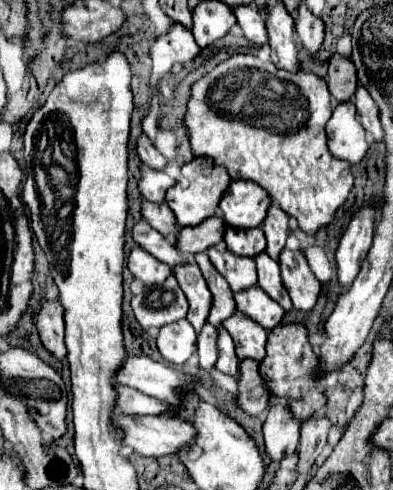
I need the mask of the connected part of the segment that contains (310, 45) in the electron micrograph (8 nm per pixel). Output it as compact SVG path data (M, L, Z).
M302 2L302 10L298 10L296 34L302 42L302 46L310 52L310 56L316 58L322 48L322 42L324 42L324 22L320 18L316 18L304 2Z

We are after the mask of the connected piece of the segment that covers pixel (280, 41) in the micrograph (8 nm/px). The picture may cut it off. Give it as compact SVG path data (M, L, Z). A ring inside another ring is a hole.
M274 6L270 10L272 18L268 20L268 30L270 30L270 48L272 48L272 62L296 74L300 70L300 60L298 60L298 48L296 48L296 38L294 38L294 20L290 14L286 14L284 6Z

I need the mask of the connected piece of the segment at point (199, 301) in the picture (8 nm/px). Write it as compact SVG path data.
M190 262L186 266L178 266L178 270L174 270L174 276L178 278L178 282L190 302L188 322L194 326L196 332L200 332L202 326L206 324L208 312L212 308L212 292L208 290L206 280L204 280L196 262Z

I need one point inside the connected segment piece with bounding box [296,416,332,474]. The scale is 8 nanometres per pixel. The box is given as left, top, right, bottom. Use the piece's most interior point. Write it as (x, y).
(314, 430)

